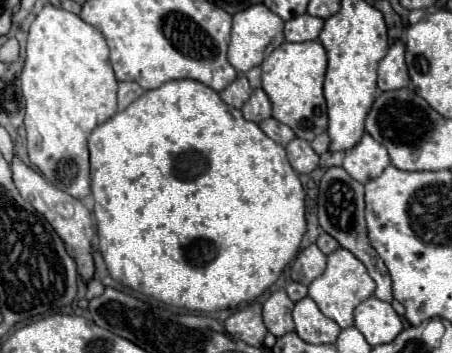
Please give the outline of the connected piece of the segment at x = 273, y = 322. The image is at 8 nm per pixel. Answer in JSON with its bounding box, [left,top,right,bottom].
[263,289,295,337]

